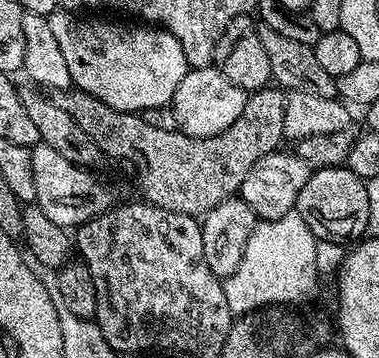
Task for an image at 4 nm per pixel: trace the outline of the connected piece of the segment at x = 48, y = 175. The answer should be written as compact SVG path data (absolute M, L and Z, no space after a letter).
M40 142L32 148L31 170L35 172L35 206L43 209L43 213L47 213L55 225L76 229L114 206L115 199L103 180L96 179L90 168L75 165L67 161L67 157L59 157L51 145Z

